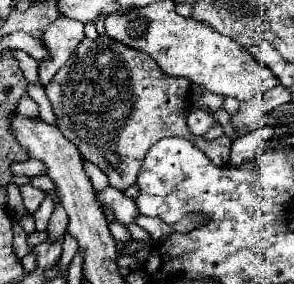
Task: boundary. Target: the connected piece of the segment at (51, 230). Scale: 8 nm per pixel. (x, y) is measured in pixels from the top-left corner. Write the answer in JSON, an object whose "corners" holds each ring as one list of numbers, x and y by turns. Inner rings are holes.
{"corners":[[58,204,58,206,54,208,54,214,52,214,50,222,48,222,48,240,50,240,50,242,56,242,58,238,62,238,62,236,66,234,66,228,68,228,68,214,66,214,66,210]]}

